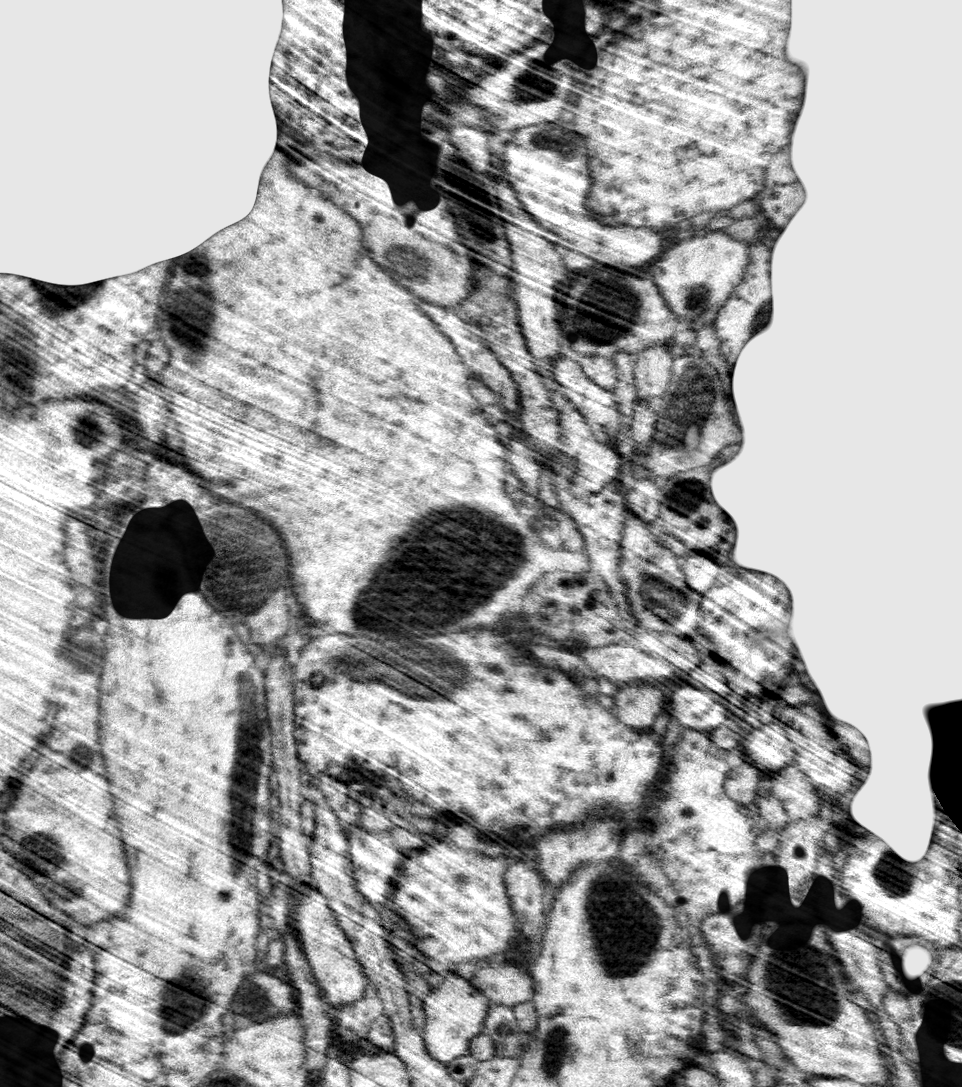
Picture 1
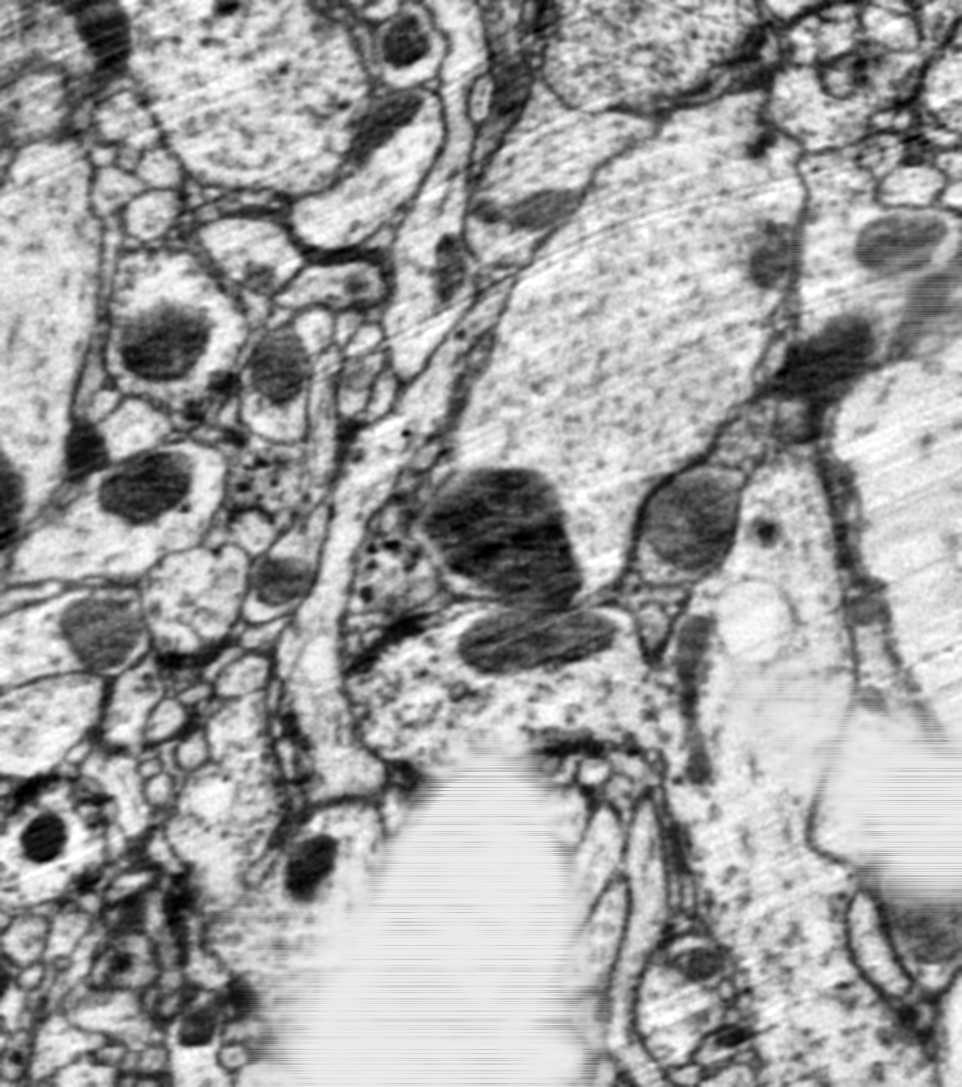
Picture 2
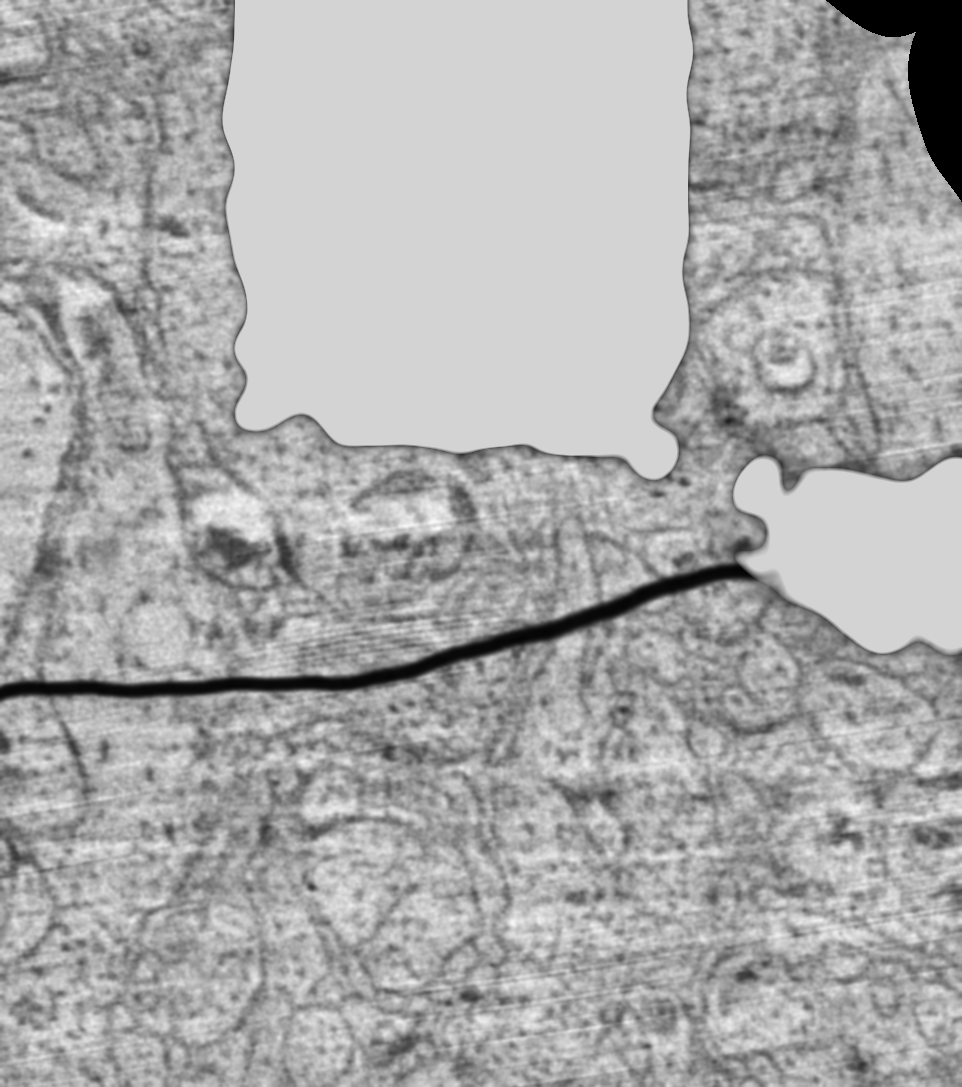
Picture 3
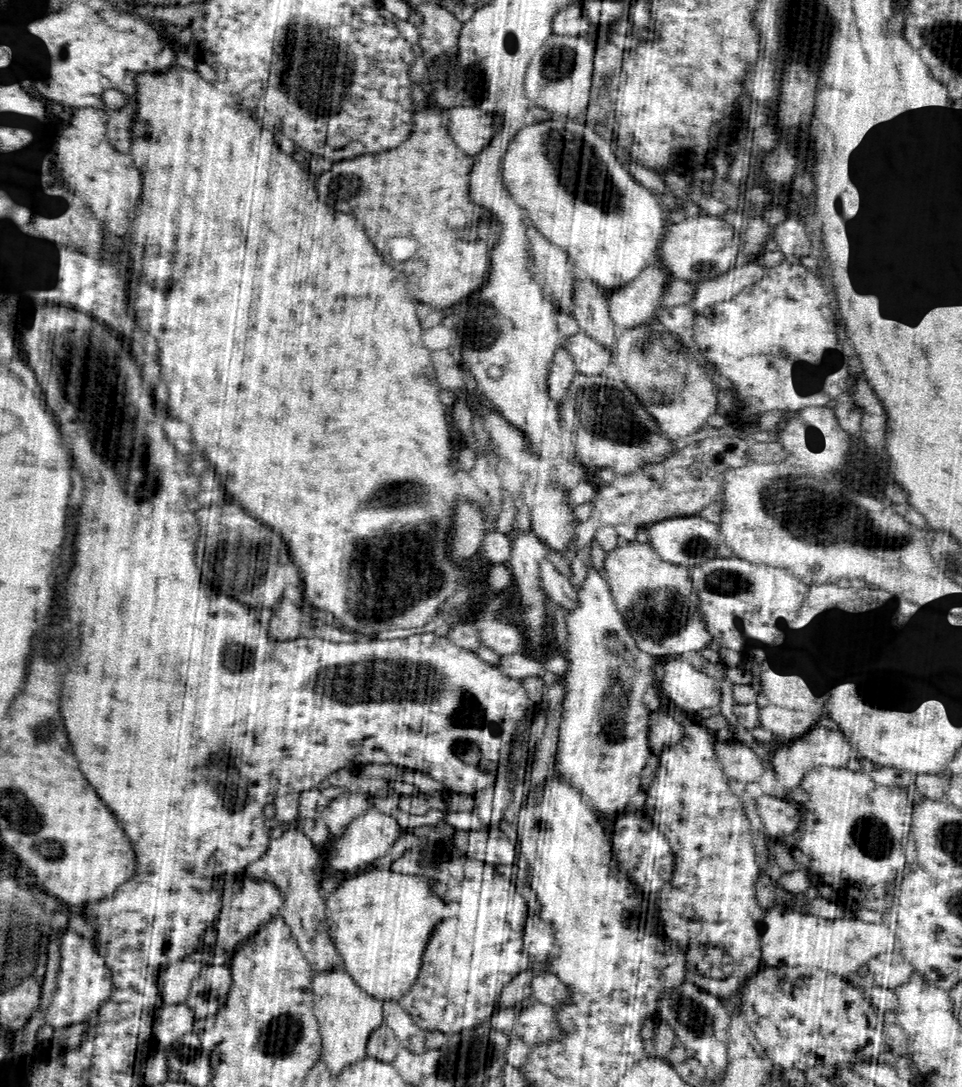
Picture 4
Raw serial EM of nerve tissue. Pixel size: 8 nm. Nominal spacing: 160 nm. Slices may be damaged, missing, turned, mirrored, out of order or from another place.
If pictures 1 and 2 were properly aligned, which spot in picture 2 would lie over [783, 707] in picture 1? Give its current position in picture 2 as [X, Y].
[160, 682]

